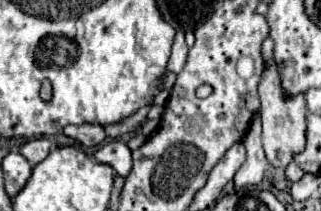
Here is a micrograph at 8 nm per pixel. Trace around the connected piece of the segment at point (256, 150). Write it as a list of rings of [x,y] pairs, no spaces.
[[[260,113],[254,115],[246,135],[244,135],[244,147],[246,147],[246,161],[234,175],[234,185],[238,187],[250,187],[258,185],[264,177],[268,159],[262,149],[262,125],[260,125]]]

